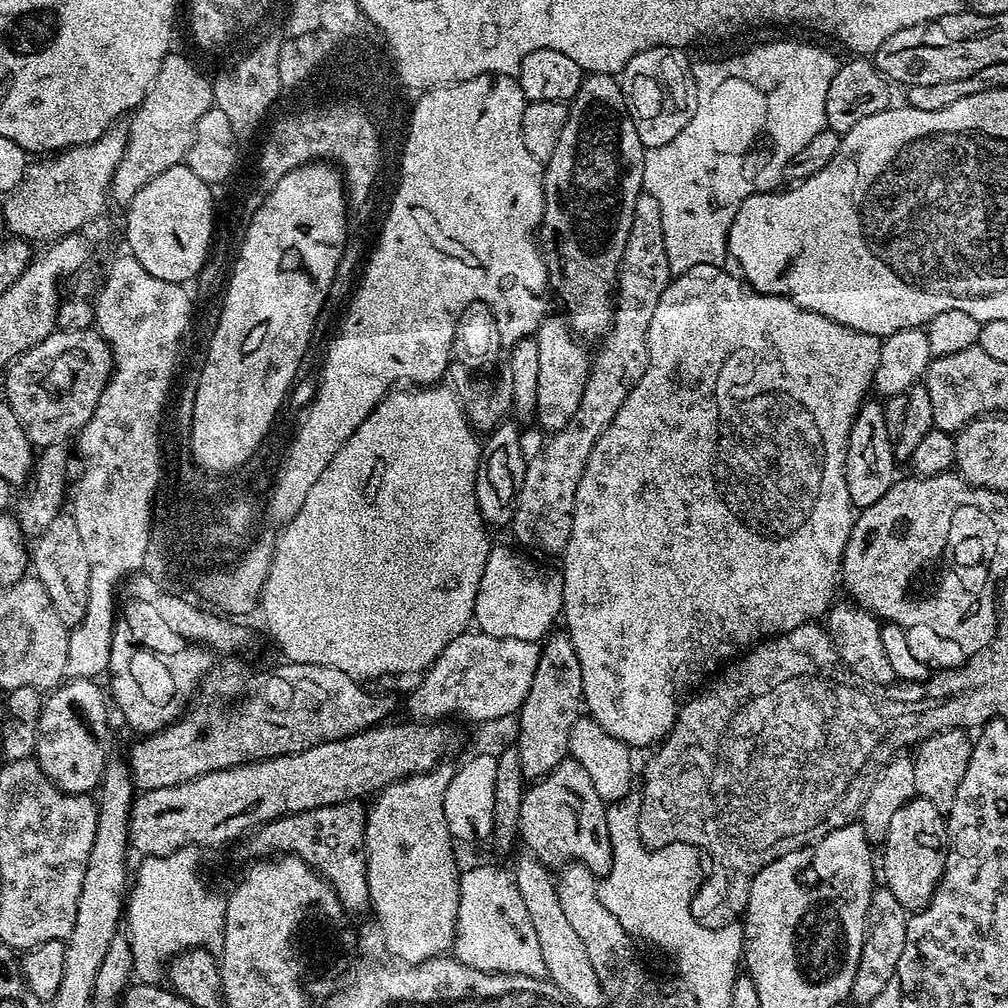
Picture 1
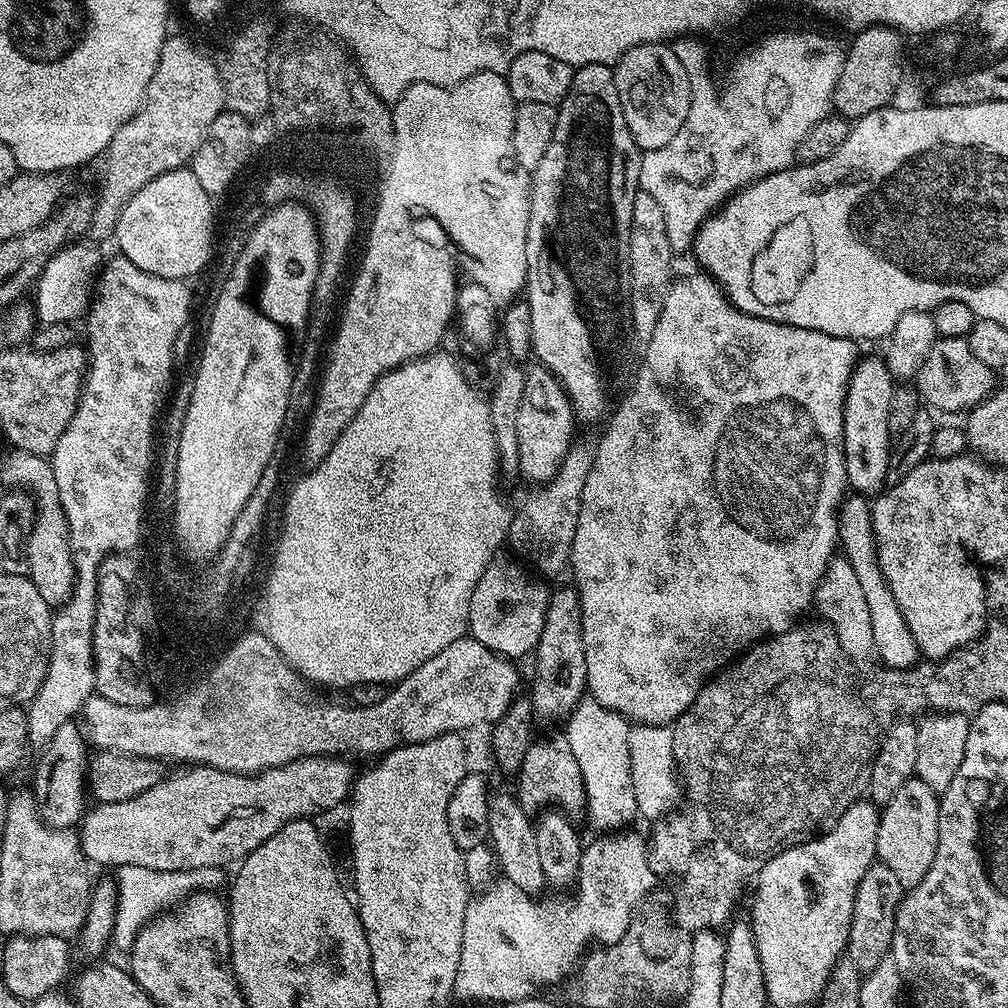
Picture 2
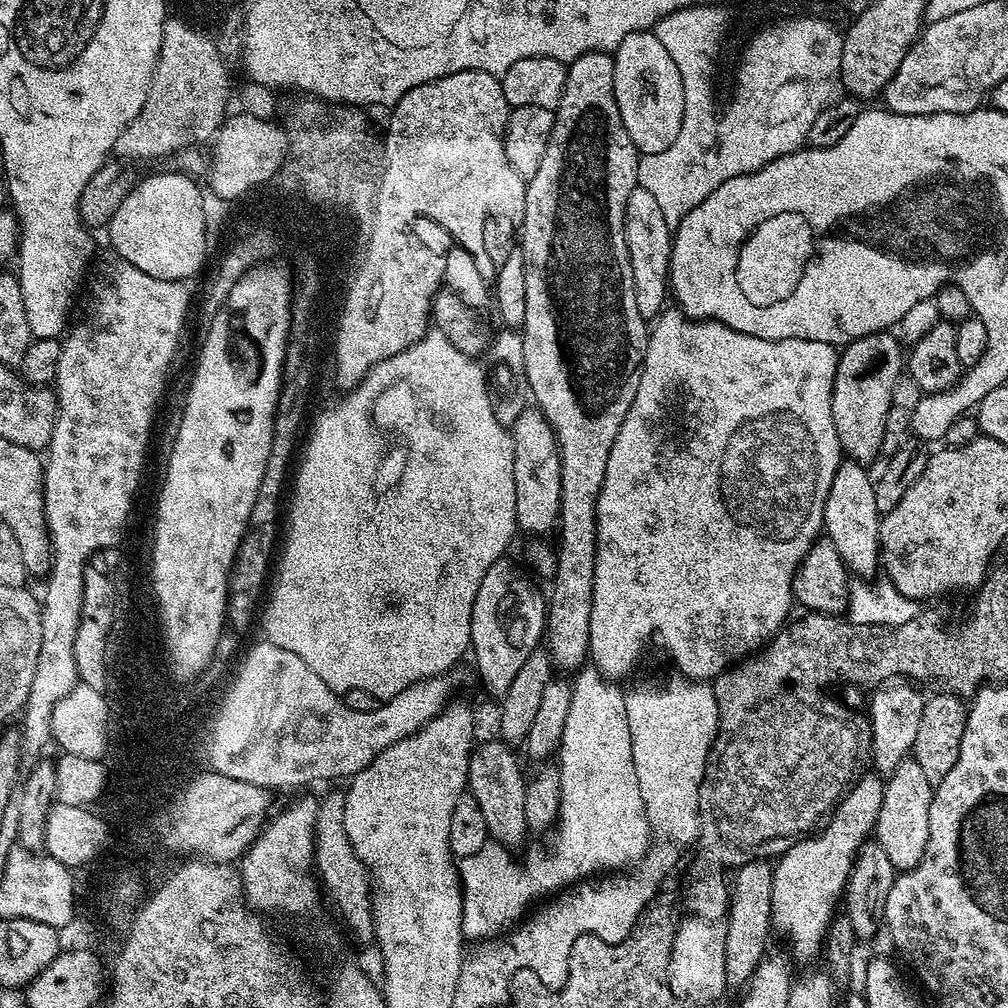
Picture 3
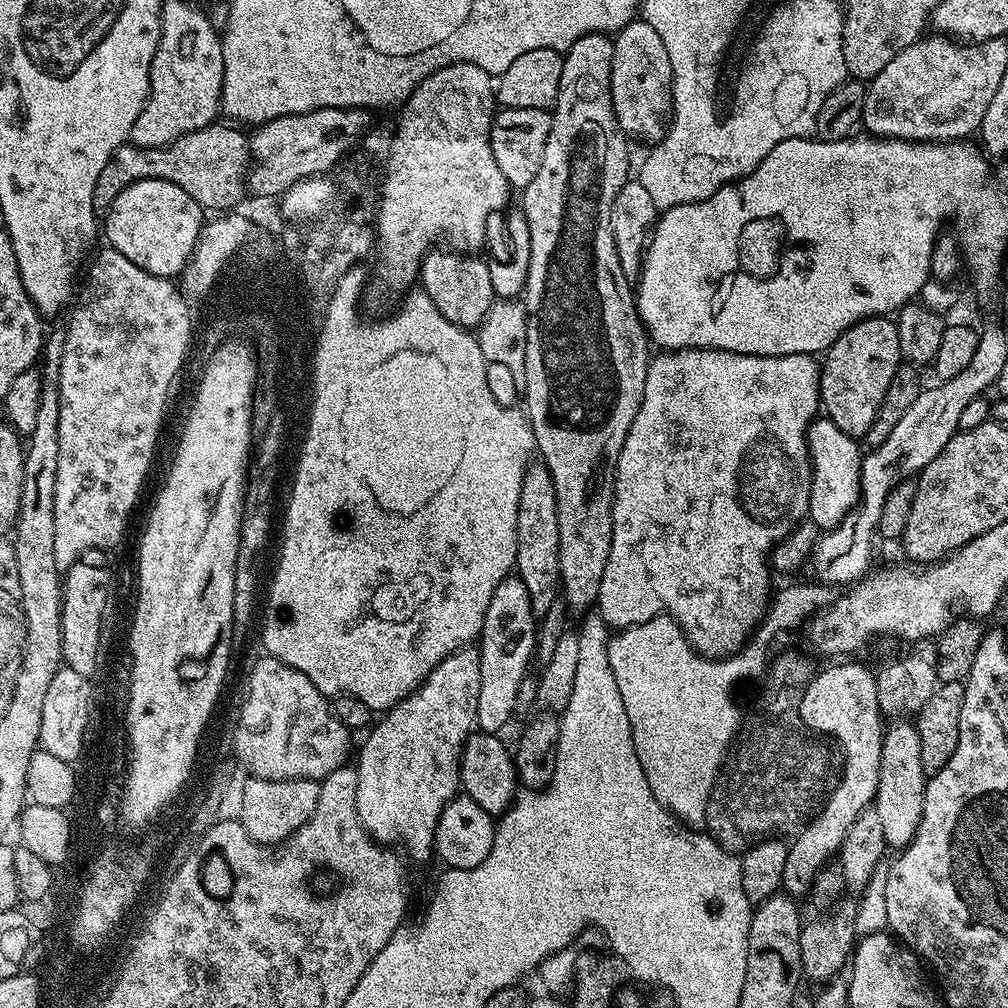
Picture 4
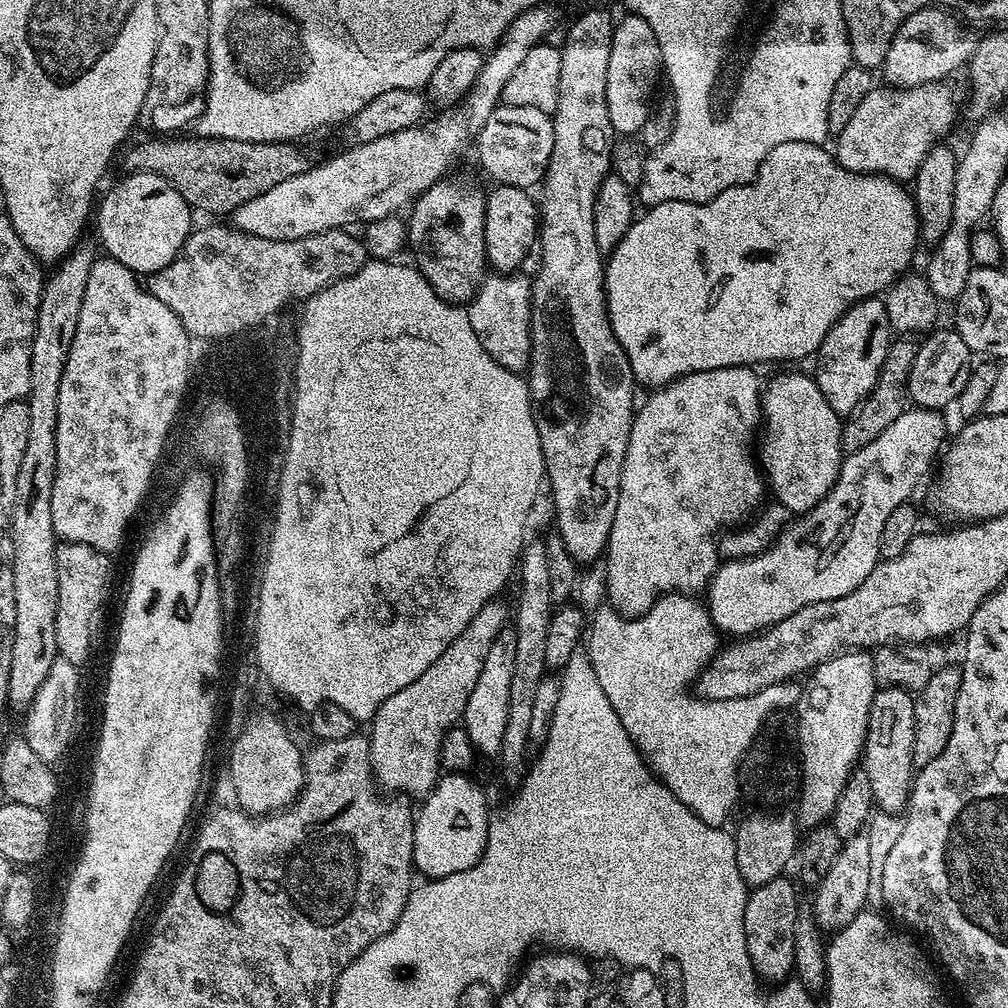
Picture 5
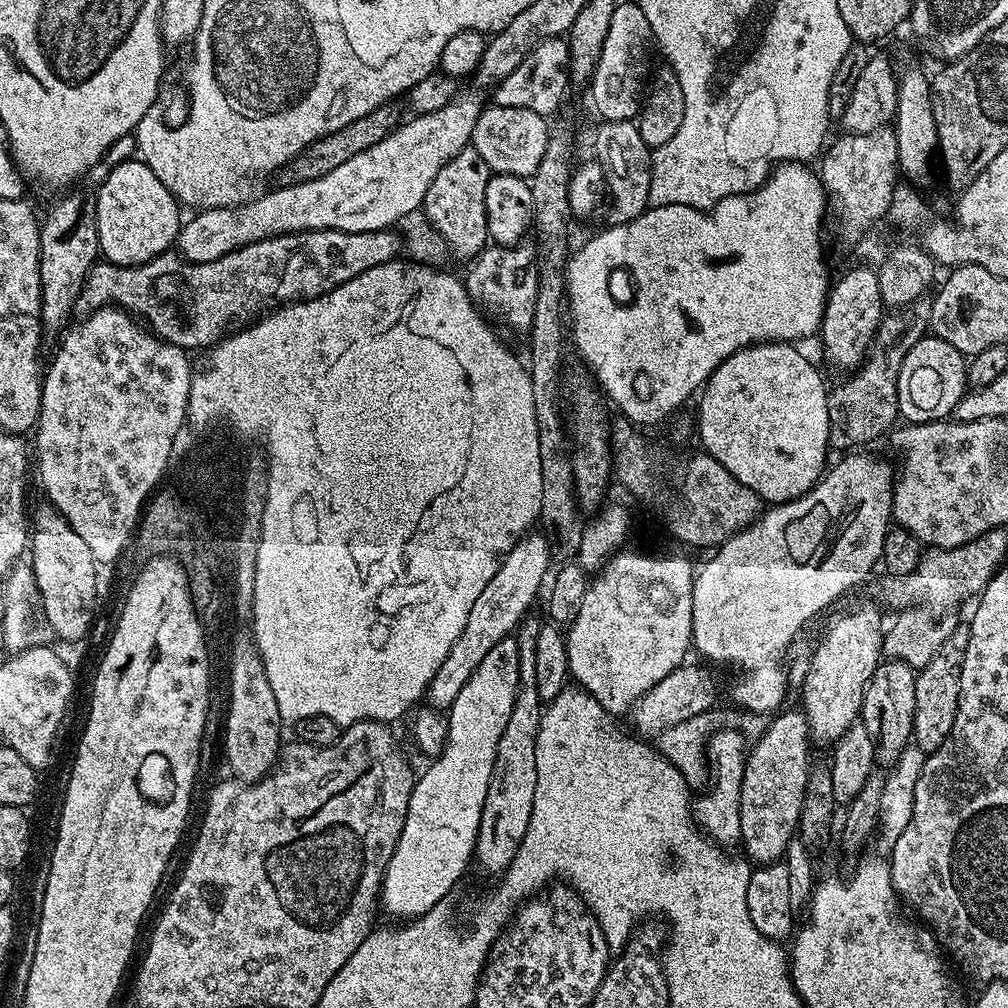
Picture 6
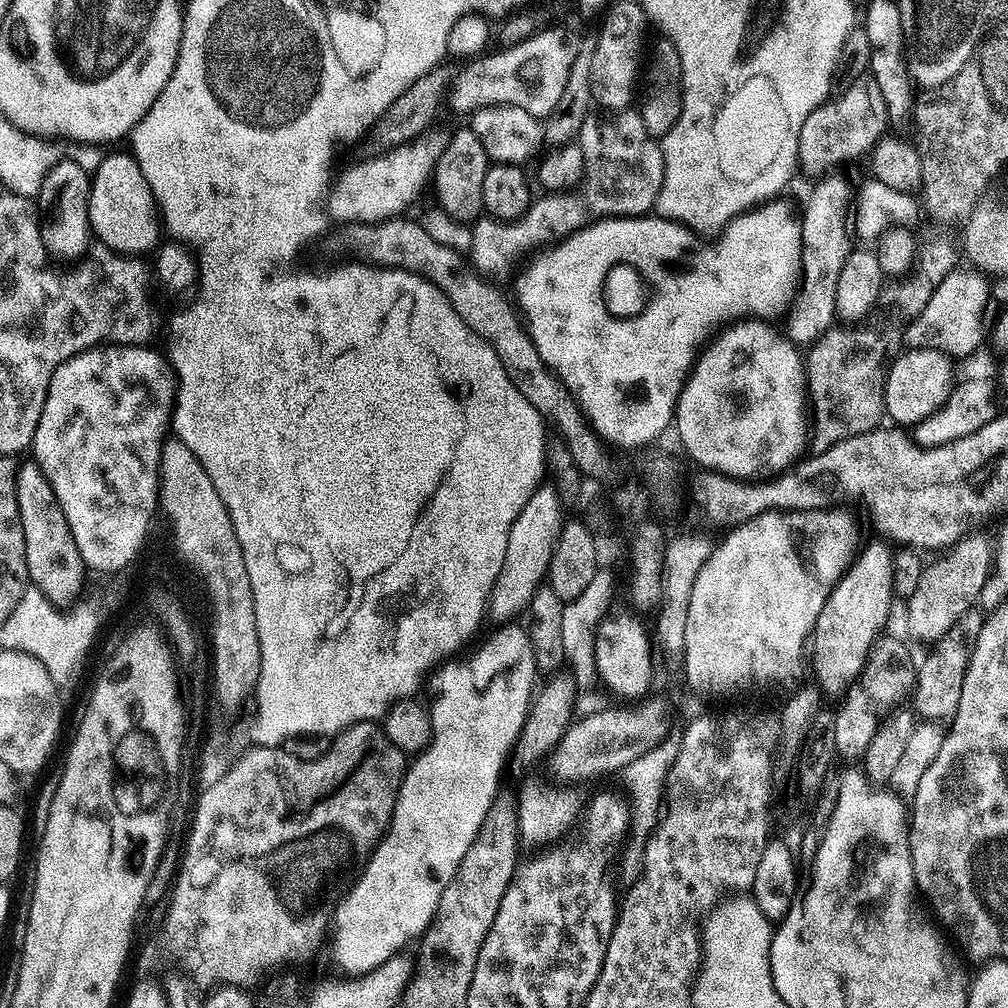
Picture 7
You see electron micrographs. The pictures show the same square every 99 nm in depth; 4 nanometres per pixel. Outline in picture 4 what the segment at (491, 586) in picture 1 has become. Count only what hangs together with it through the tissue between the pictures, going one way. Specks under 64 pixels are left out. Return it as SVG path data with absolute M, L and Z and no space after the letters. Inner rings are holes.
M509 575L494 590L486 618L478 637L482 686L478 690L478 713L517 711L518 686L526 678L524 670L534 656L538 618L530 606L530 594L522 586L519 576Z

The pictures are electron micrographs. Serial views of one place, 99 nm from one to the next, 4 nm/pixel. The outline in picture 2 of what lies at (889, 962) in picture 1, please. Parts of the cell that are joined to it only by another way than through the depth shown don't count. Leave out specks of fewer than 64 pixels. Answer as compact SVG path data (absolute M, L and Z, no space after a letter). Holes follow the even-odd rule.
M879 862L872 864L862 882L858 882L858 894L854 894L854 914L850 922L850 934L846 954L858 966L862 974L872 972L882 958L891 953L894 938L894 918L900 905L902 889L894 870Z

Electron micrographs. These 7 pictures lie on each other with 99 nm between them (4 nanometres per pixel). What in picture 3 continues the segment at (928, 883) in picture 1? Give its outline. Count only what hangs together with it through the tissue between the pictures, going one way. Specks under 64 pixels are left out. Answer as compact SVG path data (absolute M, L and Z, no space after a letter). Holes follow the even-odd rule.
M911 758L904 760L892 775L884 780L882 794L882 810L878 810L878 818L874 829L875 843L886 850L886 858L896 868L897 873L908 872L922 862L926 854L926 842L930 838L930 802L934 786L926 782L926 773L918 762Z

